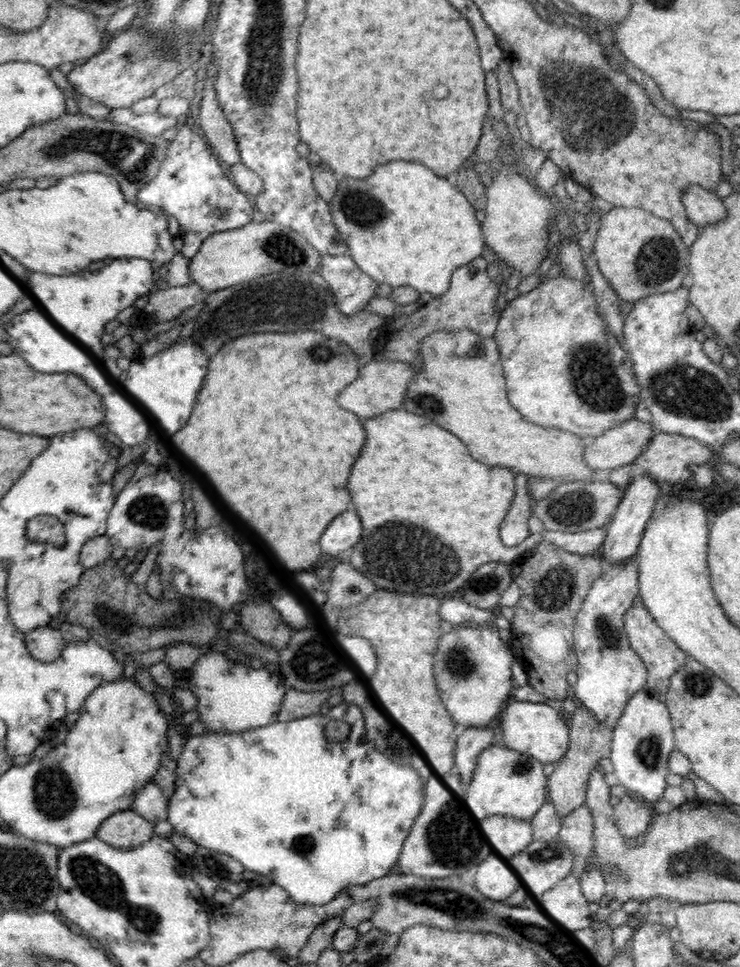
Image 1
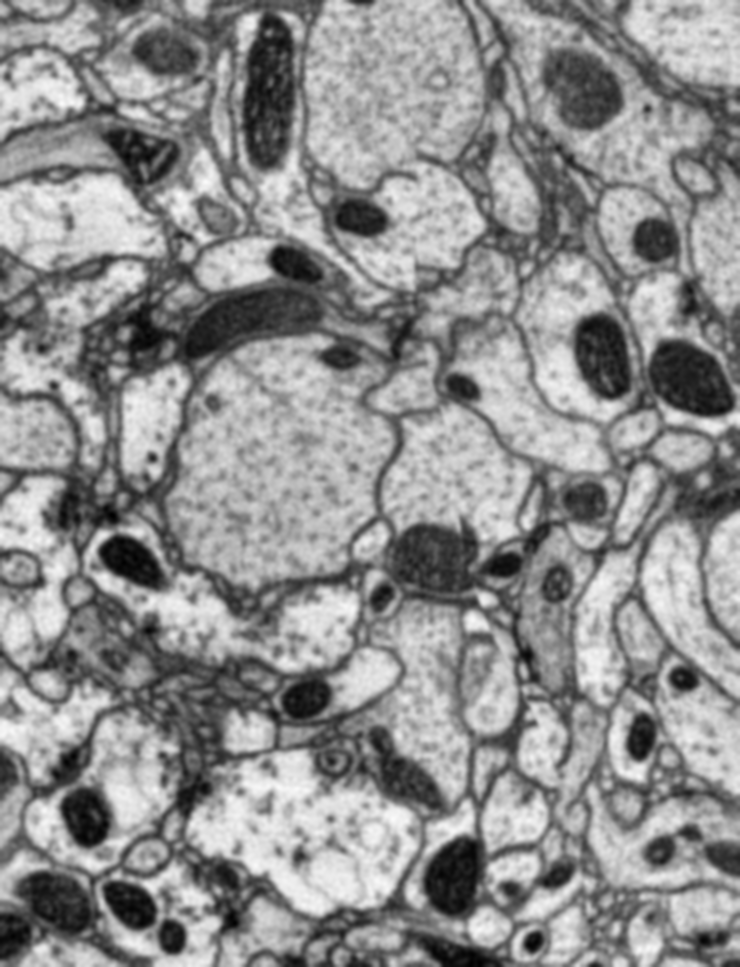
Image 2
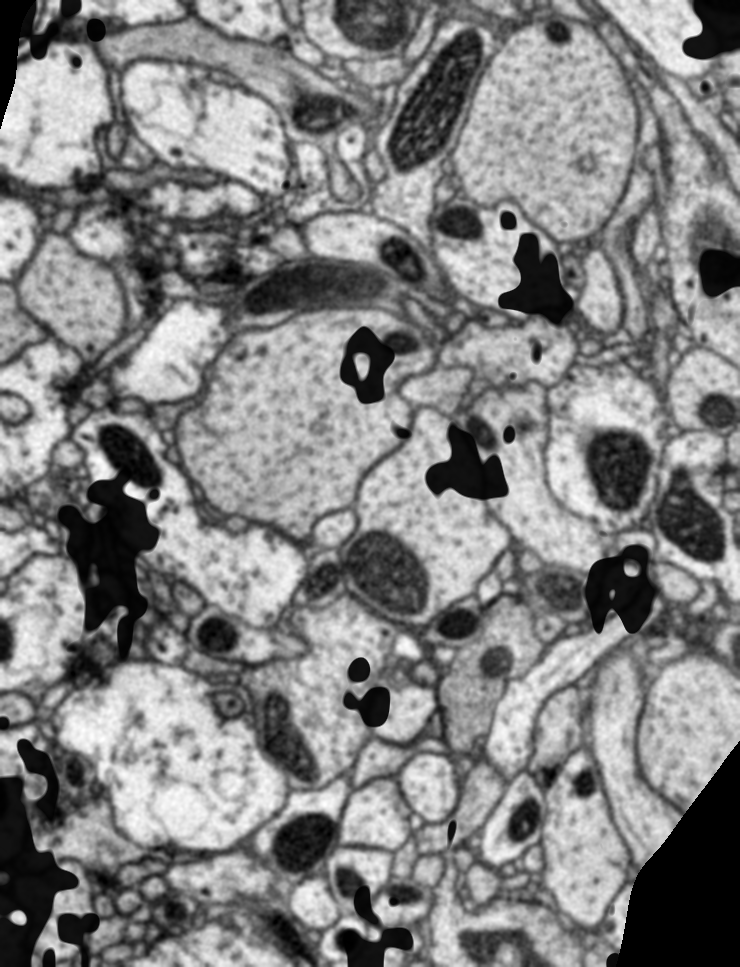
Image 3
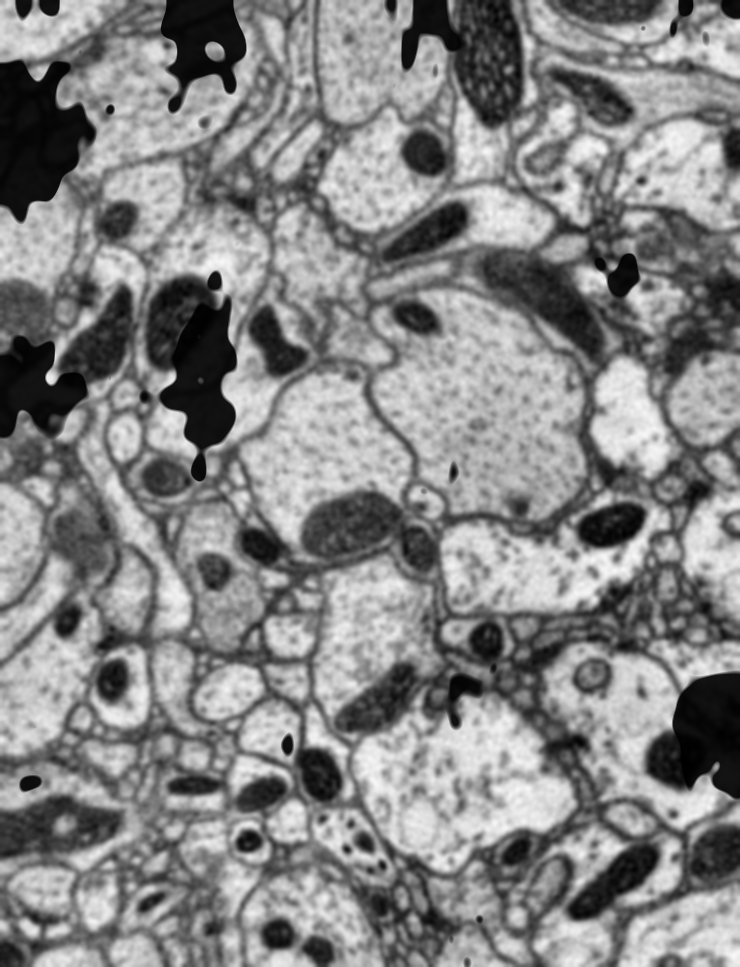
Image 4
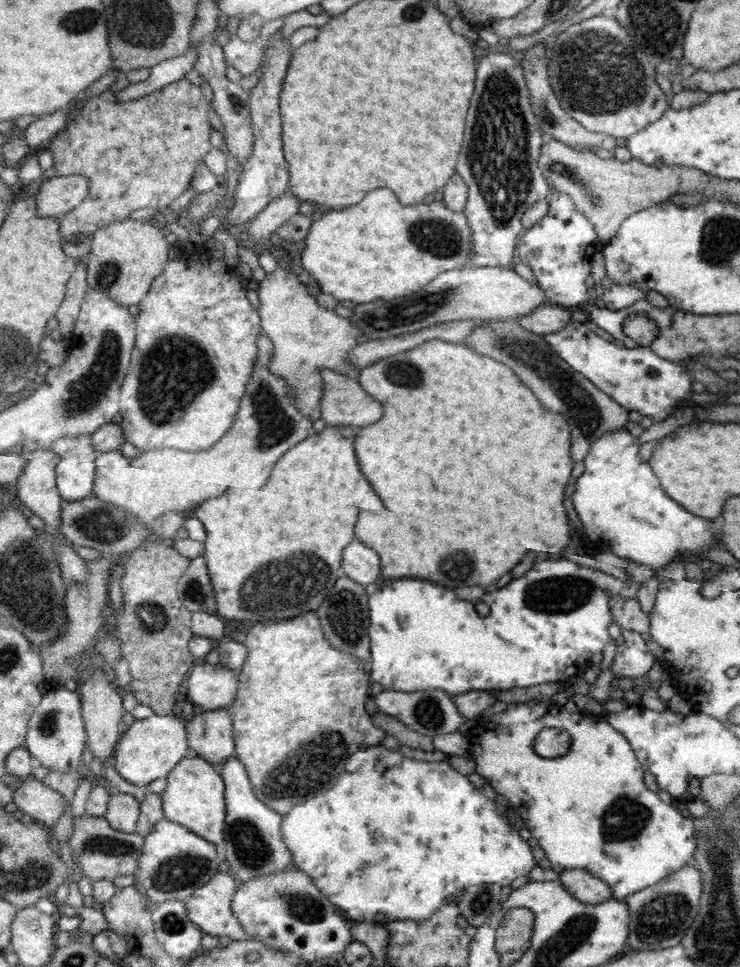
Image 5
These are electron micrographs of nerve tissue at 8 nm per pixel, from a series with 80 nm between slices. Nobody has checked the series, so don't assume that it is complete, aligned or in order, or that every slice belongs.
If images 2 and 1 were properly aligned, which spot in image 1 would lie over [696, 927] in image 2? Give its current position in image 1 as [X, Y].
[708, 942]

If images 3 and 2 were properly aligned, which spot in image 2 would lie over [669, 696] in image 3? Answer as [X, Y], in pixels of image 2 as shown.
[729, 566]

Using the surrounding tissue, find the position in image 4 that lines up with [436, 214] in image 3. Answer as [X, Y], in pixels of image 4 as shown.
[441, 151]

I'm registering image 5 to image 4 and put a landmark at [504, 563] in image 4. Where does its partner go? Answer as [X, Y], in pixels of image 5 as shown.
[441, 633]

